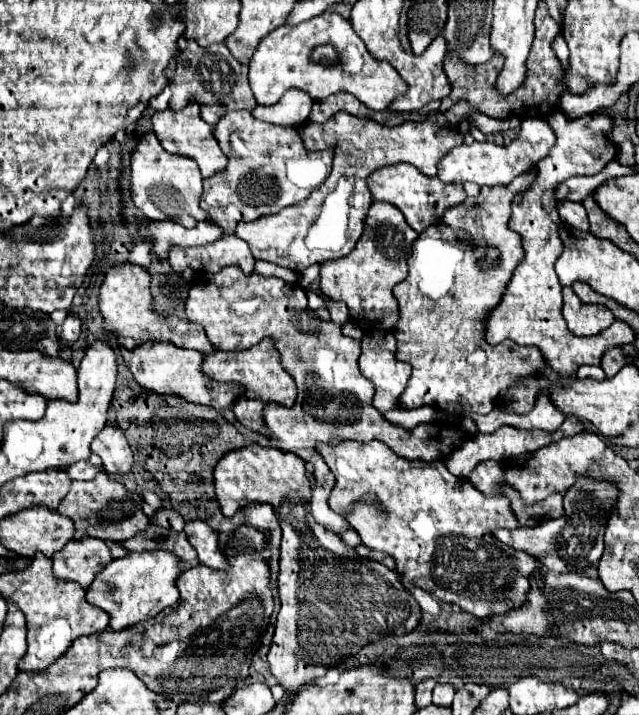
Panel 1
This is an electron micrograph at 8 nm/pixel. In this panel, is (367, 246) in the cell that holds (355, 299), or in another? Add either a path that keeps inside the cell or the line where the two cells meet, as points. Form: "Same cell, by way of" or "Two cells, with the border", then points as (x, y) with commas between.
Same cell, by way of (348, 297), (362, 282)

